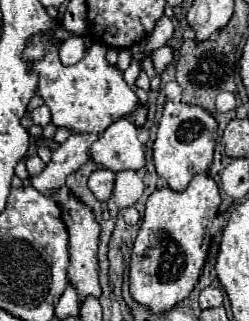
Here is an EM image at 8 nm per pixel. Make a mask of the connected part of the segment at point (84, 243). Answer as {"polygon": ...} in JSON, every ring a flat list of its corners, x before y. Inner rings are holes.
{"polygon":[[70,195,70,201,62,205,62,219,66,223,70,235,70,267,68,267,68,281,78,287,80,301,88,295,100,297,100,283,98,283,98,239,100,239,100,225,96,223,92,211,80,203,76,197],[66,209,76,209,80,213,80,223,74,223]]}

